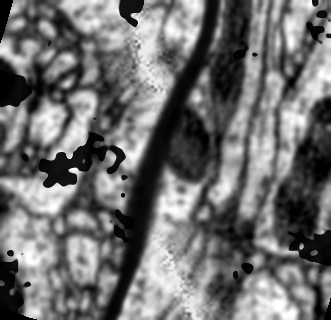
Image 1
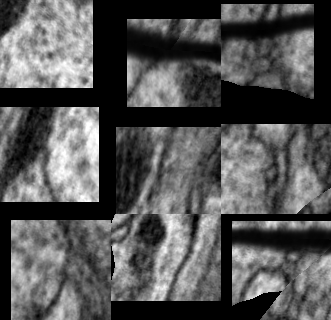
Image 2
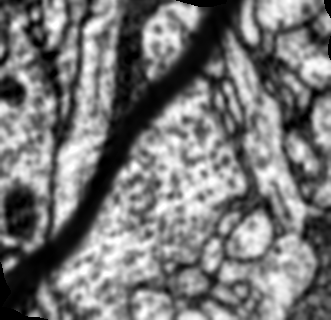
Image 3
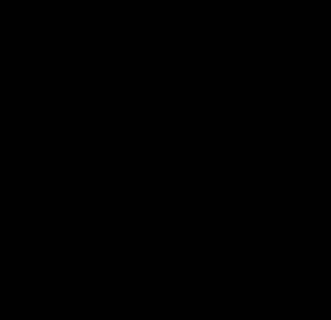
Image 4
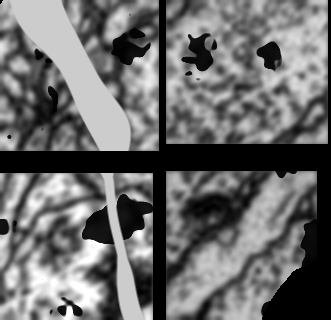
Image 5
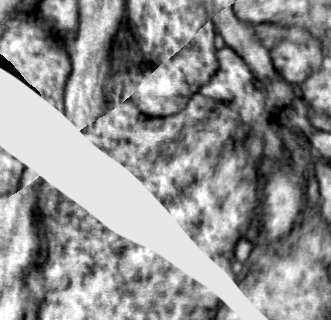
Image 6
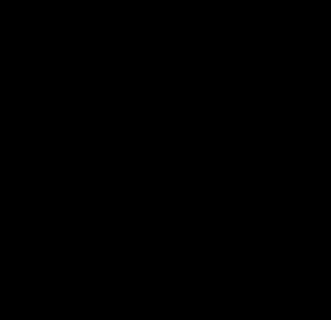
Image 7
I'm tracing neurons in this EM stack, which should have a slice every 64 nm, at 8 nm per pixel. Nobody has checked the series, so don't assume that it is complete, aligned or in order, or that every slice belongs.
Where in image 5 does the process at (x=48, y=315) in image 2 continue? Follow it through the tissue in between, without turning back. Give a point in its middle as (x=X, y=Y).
(x=56, y=186)

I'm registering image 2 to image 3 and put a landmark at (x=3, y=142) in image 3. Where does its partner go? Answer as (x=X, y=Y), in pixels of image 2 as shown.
(x=128, y=277)

